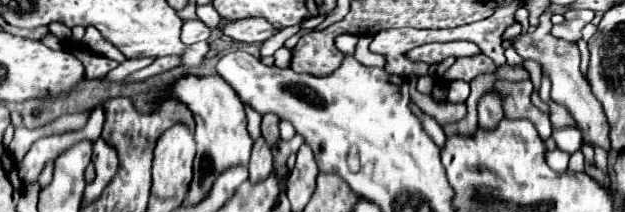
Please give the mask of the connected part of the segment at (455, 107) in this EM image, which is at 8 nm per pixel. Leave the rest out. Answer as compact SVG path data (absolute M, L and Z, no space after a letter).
M410 76L410 96L412 102L424 110L428 116L432 116L440 126L448 124L448 122L460 122L466 116L466 106L464 104L442 104L442 102L434 102L432 96L424 96L416 90L416 76Z

